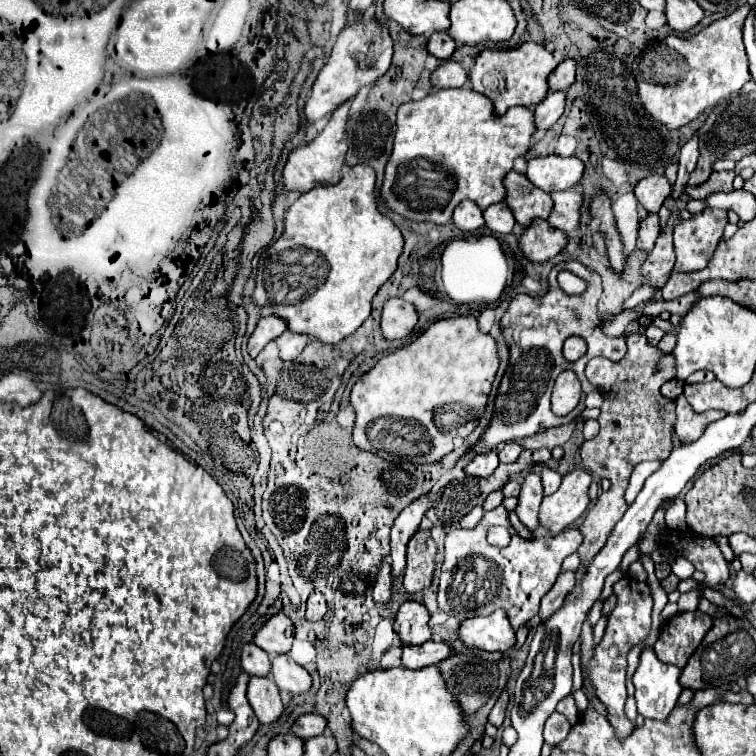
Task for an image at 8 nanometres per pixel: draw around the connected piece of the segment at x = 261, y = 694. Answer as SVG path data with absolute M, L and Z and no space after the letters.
M250 676L248 702L262 724L270 724L278 720L280 714L284 712L280 692L276 684L272 684L270 676Z

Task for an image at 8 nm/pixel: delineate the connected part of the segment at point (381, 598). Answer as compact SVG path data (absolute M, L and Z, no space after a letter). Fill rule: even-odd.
M384 560L380 564L380 568L376 570L376 582L374 582L374 588L372 588L372 596L378 604L384 604L388 602L390 598L390 592L392 592L392 578L390 578L390 564Z

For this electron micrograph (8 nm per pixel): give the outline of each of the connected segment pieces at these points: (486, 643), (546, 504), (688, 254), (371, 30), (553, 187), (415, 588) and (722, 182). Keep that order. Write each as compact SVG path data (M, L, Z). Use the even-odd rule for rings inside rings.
M496 610L490 616L464 620L458 628L458 634L466 648L484 652L506 652L516 642L508 616L502 610Z
M586 470L568 472L562 478L560 488L554 494L544 496L538 512L540 526L552 532L554 536L570 528L586 512L590 504L590 498L588 498L590 482L592 478Z
M706 208L700 214L692 214L690 220L682 220L674 228L674 252L676 272L694 272L706 268L716 244L728 224L728 210Z
M350 20L340 32L332 48L332 54L324 64L324 68L320 70L312 86L312 94L304 104L306 122L314 124L326 114L332 114L340 104L354 98L364 86L374 84L380 76L384 76L390 68L390 62L392 62L392 38L388 34L388 28L378 26L374 20L370 26L364 26L362 20Z
M538 156L528 160L526 178L544 192L568 190L576 186L582 178L584 164L576 158L564 156Z
M416 530L408 542L408 564L404 572L404 588L408 594L422 592L434 572L436 542L430 538L428 530Z
M730 170L730 172L714 172L708 182L700 184L698 188L692 188L688 186L684 192L690 196L690 198L696 198L696 200L704 200L706 196L714 194L714 192L732 192L732 180L734 180L736 172Z

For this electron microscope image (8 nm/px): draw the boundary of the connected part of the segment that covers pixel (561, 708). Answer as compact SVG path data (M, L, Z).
M566 696L564 700L560 700L560 704L558 704L556 710L558 710L560 714L564 714L570 724L576 724L576 720L580 718L580 710L578 710L578 706L576 706L576 702L574 702L572 696Z

